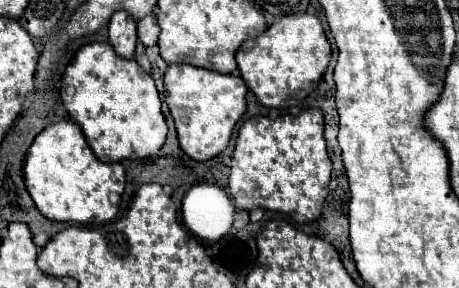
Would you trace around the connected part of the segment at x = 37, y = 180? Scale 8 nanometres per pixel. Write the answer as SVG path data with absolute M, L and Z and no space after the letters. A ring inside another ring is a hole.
M59 121L45 127L31 143L23 165L25 187L43 217L63 223L105 223L119 211L125 189L121 163L103 163L89 149L75 121Z

